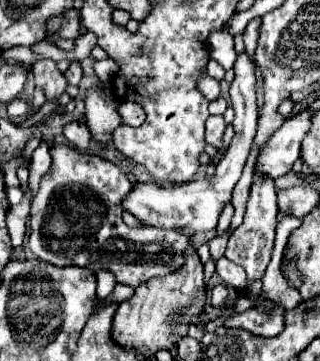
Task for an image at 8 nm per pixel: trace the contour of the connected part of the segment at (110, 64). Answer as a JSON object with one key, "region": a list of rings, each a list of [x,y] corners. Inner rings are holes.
{"region":[[[102,59],[102,61],[94,61],[94,73],[98,75],[100,81],[108,81],[110,77],[114,77],[118,73],[118,65],[112,59]]]}

